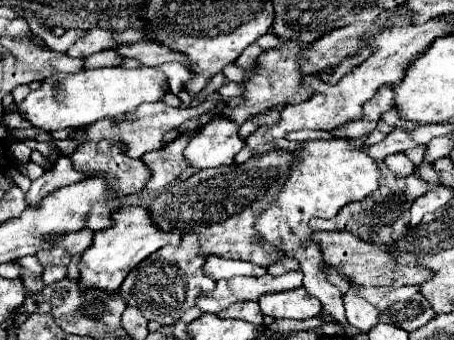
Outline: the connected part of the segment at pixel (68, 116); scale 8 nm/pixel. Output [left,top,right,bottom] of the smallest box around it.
[18,67,168,131]

